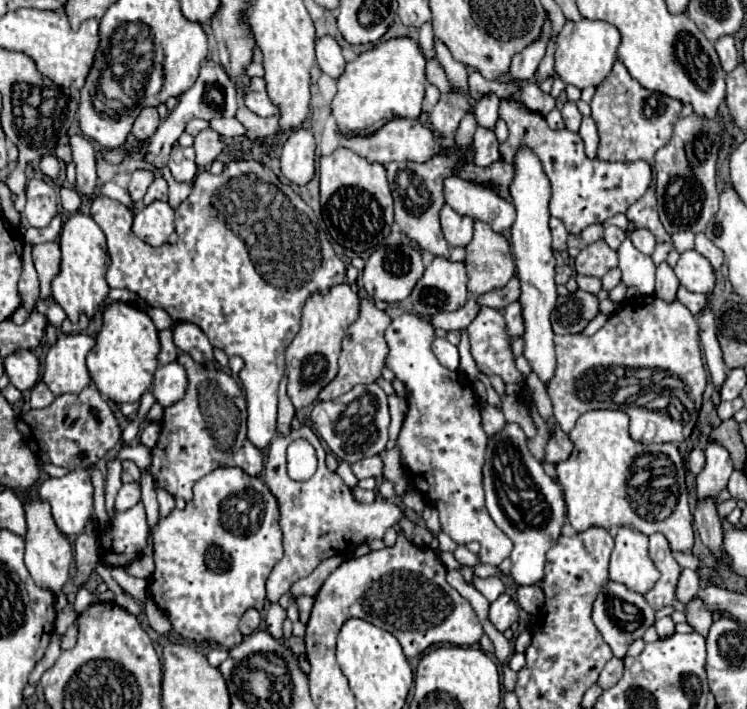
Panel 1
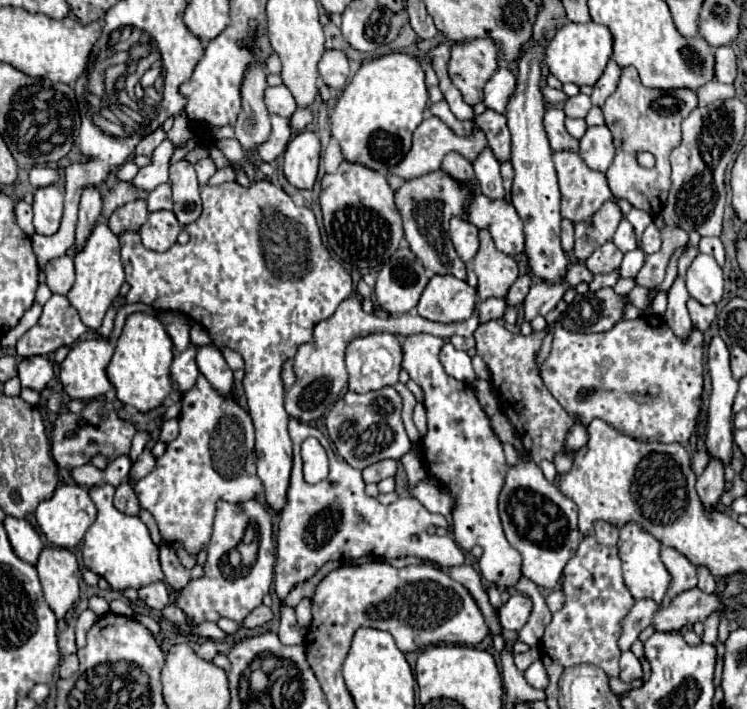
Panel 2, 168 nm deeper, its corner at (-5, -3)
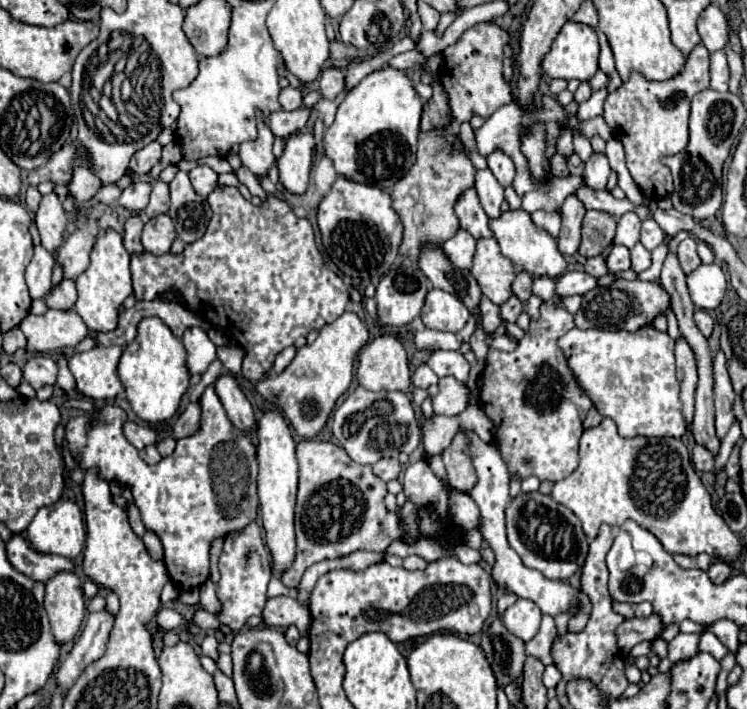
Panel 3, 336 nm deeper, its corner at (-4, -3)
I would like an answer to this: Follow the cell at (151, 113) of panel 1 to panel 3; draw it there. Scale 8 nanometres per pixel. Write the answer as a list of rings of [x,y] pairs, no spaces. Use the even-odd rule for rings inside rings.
[[[151,141],[149,145],[145,145],[143,149],[139,149],[133,157],[131,157],[131,163],[129,163],[129,169],[139,173],[139,175],[145,175],[151,171],[151,167],[159,161],[161,157],[161,145],[159,141]]]

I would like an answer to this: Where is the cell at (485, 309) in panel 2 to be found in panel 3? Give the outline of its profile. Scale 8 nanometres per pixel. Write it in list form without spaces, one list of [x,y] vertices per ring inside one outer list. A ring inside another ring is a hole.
[[[515,295],[501,305],[501,319],[507,323],[515,323],[519,313],[523,313],[523,303]]]

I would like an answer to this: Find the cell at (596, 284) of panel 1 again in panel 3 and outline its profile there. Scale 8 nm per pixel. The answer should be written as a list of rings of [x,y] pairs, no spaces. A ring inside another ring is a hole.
[[[613,247],[611,255],[607,257],[607,273],[609,275],[619,275],[623,271],[627,271],[631,267],[631,261],[629,261],[629,249],[625,247]]]

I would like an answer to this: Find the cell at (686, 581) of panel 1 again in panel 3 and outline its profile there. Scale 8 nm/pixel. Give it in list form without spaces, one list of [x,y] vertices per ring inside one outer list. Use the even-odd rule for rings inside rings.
[[[713,561],[707,569],[707,575],[715,585],[721,585],[729,577],[729,573],[731,573],[731,567],[729,563],[723,563],[723,561]]]

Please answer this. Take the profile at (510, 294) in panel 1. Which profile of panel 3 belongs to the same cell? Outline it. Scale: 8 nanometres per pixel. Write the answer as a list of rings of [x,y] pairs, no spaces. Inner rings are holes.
[[[521,271],[521,273],[515,277],[511,289],[513,289],[513,295],[517,295],[521,303],[525,303],[525,301],[531,297],[531,275],[525,273],[525,271]]]

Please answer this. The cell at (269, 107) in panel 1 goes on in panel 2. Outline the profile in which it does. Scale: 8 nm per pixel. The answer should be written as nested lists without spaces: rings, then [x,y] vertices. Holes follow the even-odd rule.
[[[278,85],[278,87],[266,89],[266,107],[270,113],[290,117],[298,105],[296,105],[290,89],[286,89],[286,85]]]

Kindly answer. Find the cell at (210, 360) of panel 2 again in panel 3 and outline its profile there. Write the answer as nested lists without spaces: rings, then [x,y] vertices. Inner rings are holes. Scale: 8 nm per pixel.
[[[221,373],[217,377],[217,381],[213,383],[213,387],[215,387],[215,393],[219,395],[231,423],[249,433],[251,427],[255,425],[255,415],[253,415],[251,403],[239,389],[235,377],[231,373]]]

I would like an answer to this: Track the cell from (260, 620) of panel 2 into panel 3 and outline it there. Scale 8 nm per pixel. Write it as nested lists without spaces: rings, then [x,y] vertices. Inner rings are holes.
[[[275,597],[269,599],[265,603],[263,609],[263,623],[265,625],[273,625],[273,627],[289,627],[289,625],[297,625],[297,629],[301,631],[301,635],[307,635],[307,629],[311,625],[311,615],[307,611],[307,607],[299,605],[297,599],[291,597]]]

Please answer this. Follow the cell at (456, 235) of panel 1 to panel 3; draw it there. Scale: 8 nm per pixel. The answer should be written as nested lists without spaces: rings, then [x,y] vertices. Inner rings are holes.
[[[459,229],[451,239],[447,239],[443,243],[443,249],[453,261],[453,265],[457,265],[459,269],[471,269],[471,261],[475,255],[475,239],[465,229]]]

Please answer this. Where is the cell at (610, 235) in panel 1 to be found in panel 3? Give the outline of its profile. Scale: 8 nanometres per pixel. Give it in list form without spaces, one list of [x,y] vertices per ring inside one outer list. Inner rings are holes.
[[[625,213],[617,223],[613,245],[625,245],[631,249],[639,241],[639,229],[641,229],[641,219],[637,217],[637,213]]]

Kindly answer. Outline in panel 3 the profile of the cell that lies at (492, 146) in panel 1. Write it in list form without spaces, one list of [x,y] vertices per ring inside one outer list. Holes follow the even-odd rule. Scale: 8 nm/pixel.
[[[489,167],[477,171],[475,189],[477,189],[477,195],[481,199],[485,213],[489,217],[499,217],[501,215],[501,203],[503,203],[503,187]]]

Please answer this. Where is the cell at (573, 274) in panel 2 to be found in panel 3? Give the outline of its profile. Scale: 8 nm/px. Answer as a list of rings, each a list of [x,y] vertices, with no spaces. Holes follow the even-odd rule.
[[[601,255],[587,259],[587,263],[583,265],[583,271],[591,277],[603,277],[605,275],[605,259]]]

